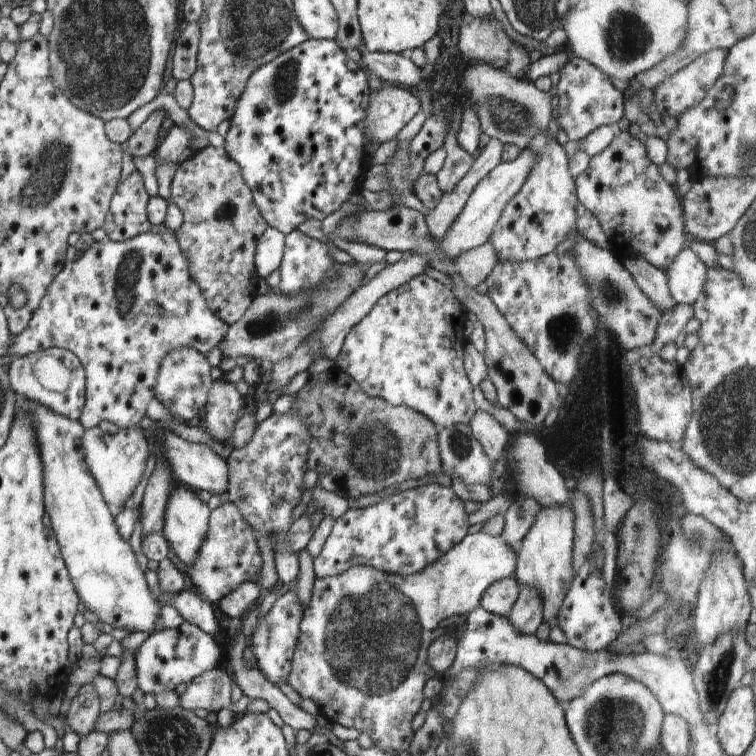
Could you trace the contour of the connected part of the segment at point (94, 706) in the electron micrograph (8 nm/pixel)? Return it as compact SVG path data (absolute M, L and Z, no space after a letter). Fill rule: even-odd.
M86 684L78 690L72 700L65 725L80 737L94 731L96 720L100 717L100 696L94 684Z

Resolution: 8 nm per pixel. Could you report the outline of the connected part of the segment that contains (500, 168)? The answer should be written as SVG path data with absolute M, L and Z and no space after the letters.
M526 148L520 152L515 160L511 162L501 161L490 174L480 180L478 186L474 188L474 192L470 194L464 210L460 212L458 218L454 220L446 232L444 239L440 241L440 250L444 252L446 258L456 259L462 252L473 250L490 241L494 226L502 216L504 208L518 194L522 184L528 180L528 174L534 168L534 164L536 164L536 152Z

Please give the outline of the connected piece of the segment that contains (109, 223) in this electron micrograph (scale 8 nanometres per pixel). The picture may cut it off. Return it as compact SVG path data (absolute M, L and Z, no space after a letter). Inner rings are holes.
M138 171L118 182L104 218L103 229L107 238L123 242L151 231L153 225L147 218L149 198L143 176Z

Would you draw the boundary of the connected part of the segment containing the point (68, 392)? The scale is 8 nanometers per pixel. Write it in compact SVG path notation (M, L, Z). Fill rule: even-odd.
M53 347L15 359L9 364L10 386L17 396L79 421L86 404L86 374L80 360L68 350Z

